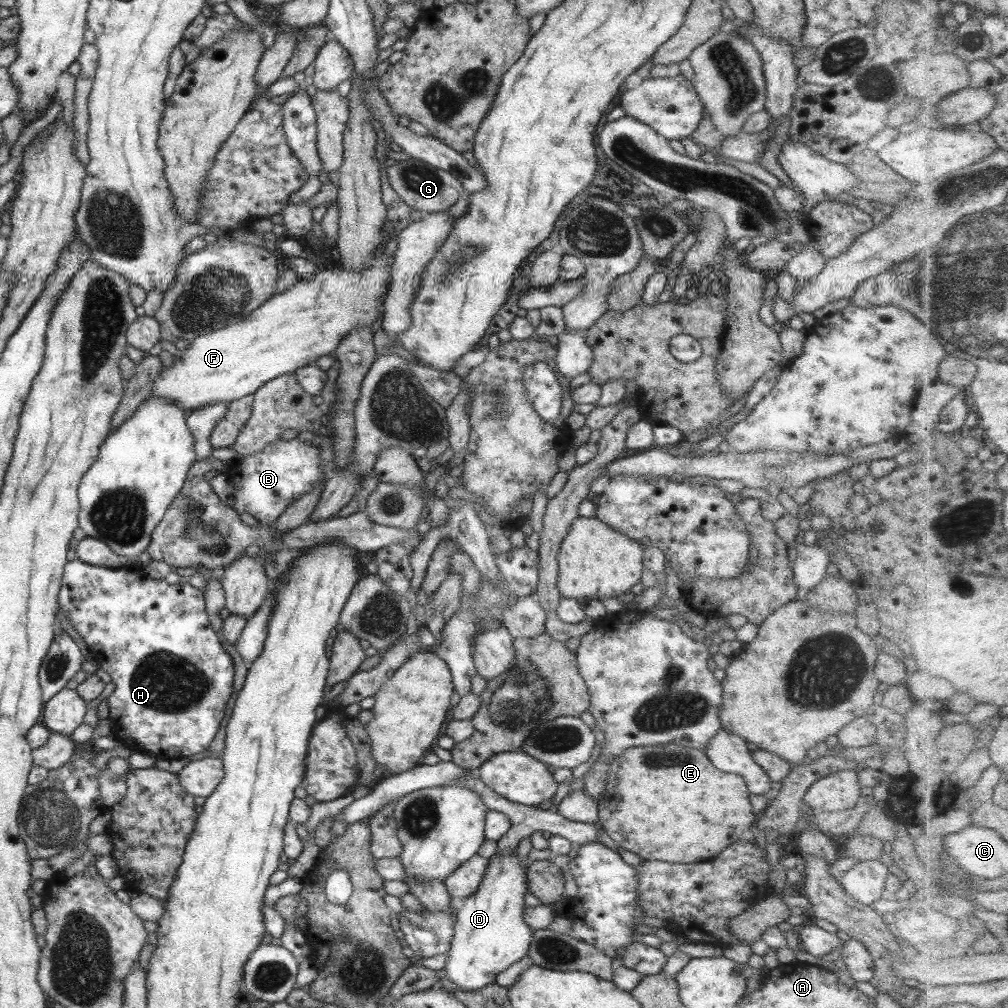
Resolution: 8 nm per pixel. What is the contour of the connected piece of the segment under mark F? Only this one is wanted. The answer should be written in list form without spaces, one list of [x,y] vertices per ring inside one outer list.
[[[383,252],[370,260],[368,268],[362,272],[320,268],[311,280],[296,281],[296,284],[284,292],[273,294],[264,304],[254,309],[250,316],[244,316],[243,320],[191,340],[190,348],[181,352],[180,359],[175,357],[174,365],[164,368],[155,377],[149,398],[175,400],[180,408],[190,413],[212,403],[230,403],[243,396],[253,395],[266,382],[315,364],[320,356],[332,355],[348,333],[358,327],[372,327],[378,320],[380,306],[391,287],[392,266],[394,255]]]

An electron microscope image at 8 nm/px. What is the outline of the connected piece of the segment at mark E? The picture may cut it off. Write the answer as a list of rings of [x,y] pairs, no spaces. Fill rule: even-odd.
[[[675,743],[624,749],[610,760],[606,788],[597,800],[599,822],[618,846],[644,860],[672,864],[710,861],[727,846],[748,835],[759,817],[752,812],[749,790],[742,776],[716,770],[702,752],[686,750]]]

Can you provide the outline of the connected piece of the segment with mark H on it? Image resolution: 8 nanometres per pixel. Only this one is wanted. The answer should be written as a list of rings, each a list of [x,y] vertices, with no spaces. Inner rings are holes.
[[[76,558],[66,563],[63,579],[61,580],[58,602],[59,608],[64,611],[62,615],[64,619],[67,616],[71,619],[70,624],[81,635],[84,642],[86,642],[87,648],[97,660],[98,667],[110,674],[112,682],[116,685],[115,690],[107,699],[110,706],[108,720],[111,723],[111,734],[120,742],[120,745],[132,748],[134,751],[145,751],[155,755],[155,758],[162,759],[180,759],[203,753],[210,749],[210,744],[212,744],[220,728],[220,724],[224,720],[226,706],[234,690],[235,670],[232,657],[228,655],[228,652],[226,652],[223,644],[211,627],[202,591],[196,589],[190,583],[180,583],[178,581],[175,584],[169,584],[165,579],[151,579],[142,571],[135,570],[129,566],[116,569],[106,568],[94,566]]]

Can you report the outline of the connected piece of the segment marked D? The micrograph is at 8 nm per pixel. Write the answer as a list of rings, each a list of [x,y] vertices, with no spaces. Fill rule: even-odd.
[[[515,850],[501,855],[492,855],[489,858],[488,866],[484,871],[478,890],[461,900],[454,912],[454,917],[456,918],[455,935],[452,939],[450,951],[447,953],[448,960],[444,968],[446,978],[459,985],[462,991],[478,990],[486,985],[494,984],[498,974],[528,955],[534,929],[528,926],[524,920],[524,913],[527,907],[524,903],[524,896],[529,893],[529,882],[527,879],[527,867],[523,867],[520,864],[521,862]]]

